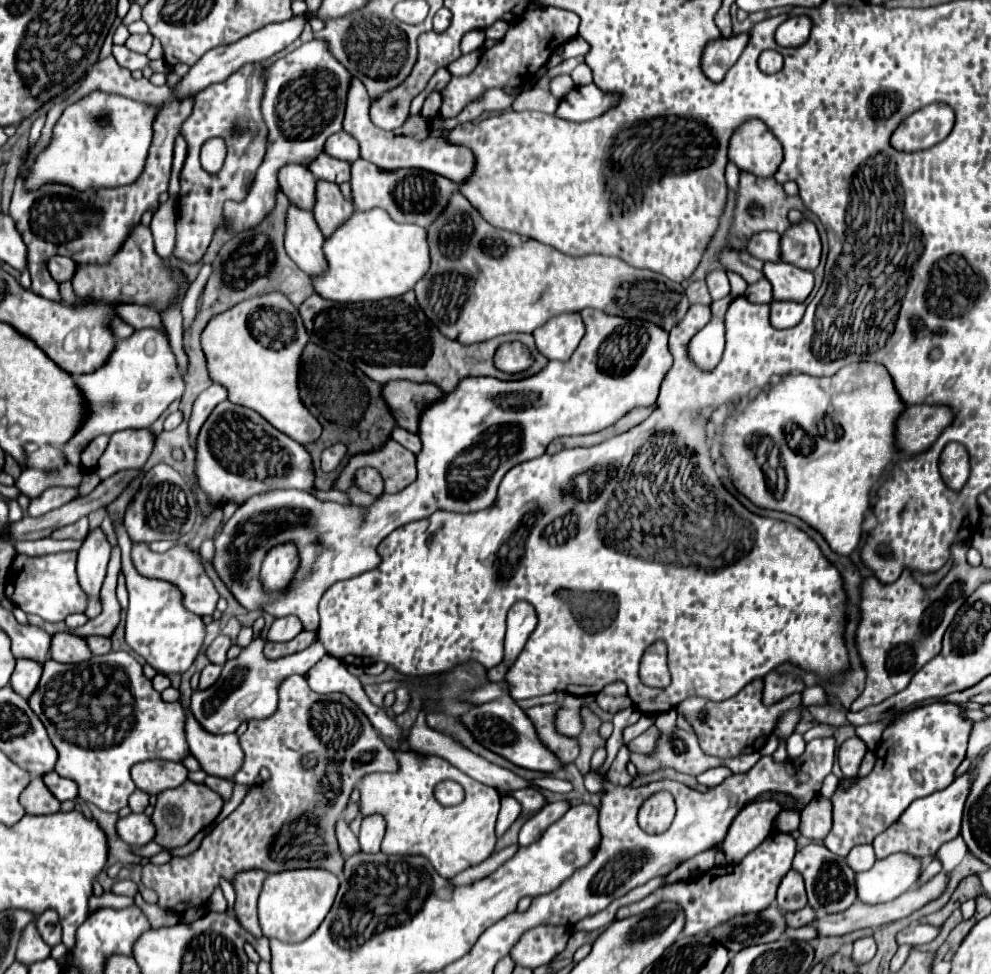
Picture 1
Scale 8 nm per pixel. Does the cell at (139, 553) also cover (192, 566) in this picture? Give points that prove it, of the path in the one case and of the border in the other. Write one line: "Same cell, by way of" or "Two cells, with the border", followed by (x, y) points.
Same cell, by way of (147, 554), (179, 558), (189, 561)

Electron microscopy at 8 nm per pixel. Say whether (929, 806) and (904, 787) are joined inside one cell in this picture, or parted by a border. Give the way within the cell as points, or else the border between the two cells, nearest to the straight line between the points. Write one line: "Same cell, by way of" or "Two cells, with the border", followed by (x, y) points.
Two cells, with the border (872, 844), (873, 840), (881, 832), (884, 832), (895, 820), (899, 819), (899, 816), (911, 805), (911, 802), (944, 790), (956, 779)

